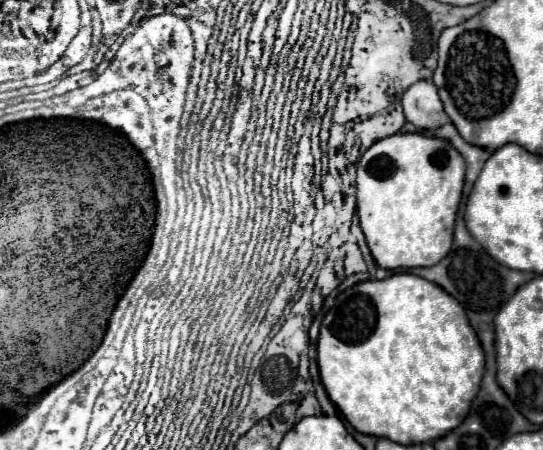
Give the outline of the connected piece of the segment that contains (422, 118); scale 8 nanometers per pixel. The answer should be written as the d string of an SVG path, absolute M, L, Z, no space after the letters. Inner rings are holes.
M417 82L403 94L403 112L407 122L419 130L437 130L449 122L437 88L431 82Z

